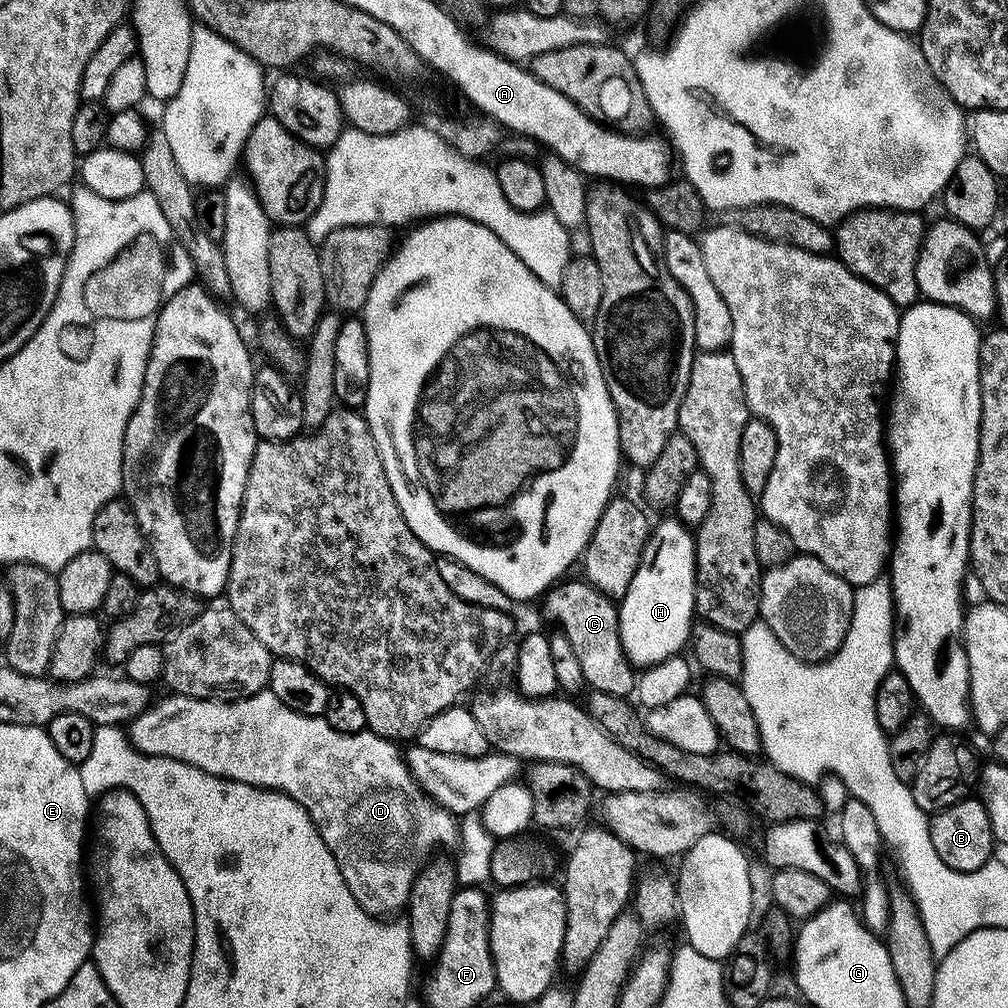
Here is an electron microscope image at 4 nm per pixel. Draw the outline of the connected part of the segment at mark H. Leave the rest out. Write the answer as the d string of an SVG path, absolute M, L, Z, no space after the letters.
M683 519L655 521L649 531L644 553L640 556L640 566L624 596L619 597L620 640L628 660L641 669L662 662L666 658L683 653L689 643L694 627L696 610L696 542L693 533Z

